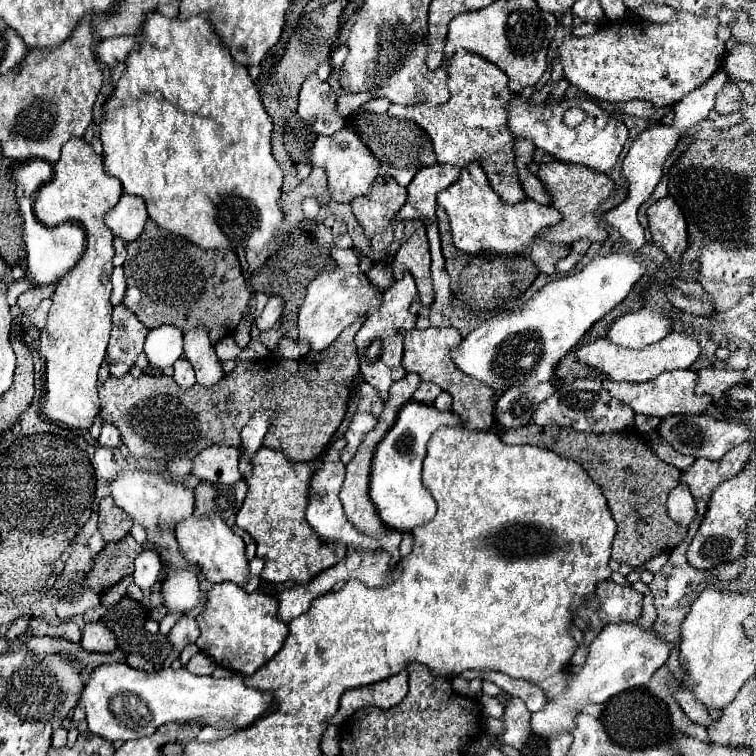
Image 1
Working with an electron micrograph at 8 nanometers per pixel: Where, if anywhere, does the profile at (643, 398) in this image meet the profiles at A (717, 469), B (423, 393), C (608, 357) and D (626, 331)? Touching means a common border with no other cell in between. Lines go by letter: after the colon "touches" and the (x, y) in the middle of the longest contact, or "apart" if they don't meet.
A: apart
B: apart
C: touches (670, 370)
D: apart

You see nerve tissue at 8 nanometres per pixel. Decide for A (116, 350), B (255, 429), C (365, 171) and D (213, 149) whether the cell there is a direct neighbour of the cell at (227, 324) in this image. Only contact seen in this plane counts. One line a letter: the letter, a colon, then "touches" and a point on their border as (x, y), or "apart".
A: touches (135, 315)
B: apart
C: apart
D: touches (188, 239)

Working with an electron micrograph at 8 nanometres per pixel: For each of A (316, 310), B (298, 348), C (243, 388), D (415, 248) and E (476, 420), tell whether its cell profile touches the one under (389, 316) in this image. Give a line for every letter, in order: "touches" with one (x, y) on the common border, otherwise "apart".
A: touches (370, 310)
B: apart
C: touches (359, 329)
D: touches (416, 294)
E: touches (403, 349)

